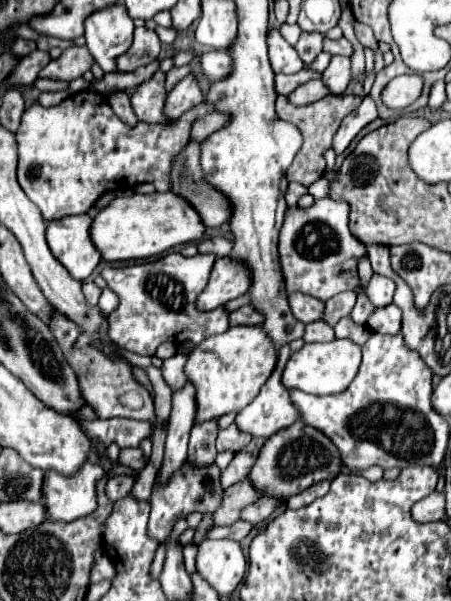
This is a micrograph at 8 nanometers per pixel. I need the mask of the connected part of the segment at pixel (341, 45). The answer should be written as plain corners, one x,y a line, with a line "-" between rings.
342,37
342,39
338,39
338,41
326,39
326,41
324,41
324,51
332,53
332,55
352,55
352,53
354,53
354,47
352,47
352,43
350,43
350,53
348,53
348,39
346,39
346,37

